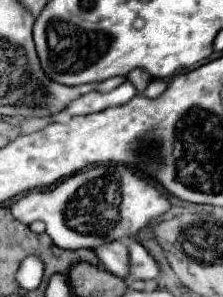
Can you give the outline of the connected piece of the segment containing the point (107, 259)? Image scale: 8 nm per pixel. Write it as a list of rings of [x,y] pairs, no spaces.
[[[120,241],[106,243],[106,247],[94,249],[98,259],[102,259],[104,269],[114,273],[116,277],[124,277],[128,271],[128,249]]]

